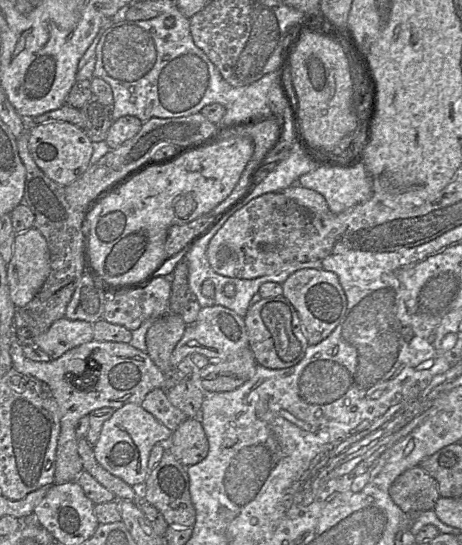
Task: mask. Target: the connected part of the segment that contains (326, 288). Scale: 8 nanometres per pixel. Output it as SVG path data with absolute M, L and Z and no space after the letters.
M301 269L282 283L286 299L295 308L309 345L315 345L328 337L343 320L347 311L347 299L338 276L324 269Z

